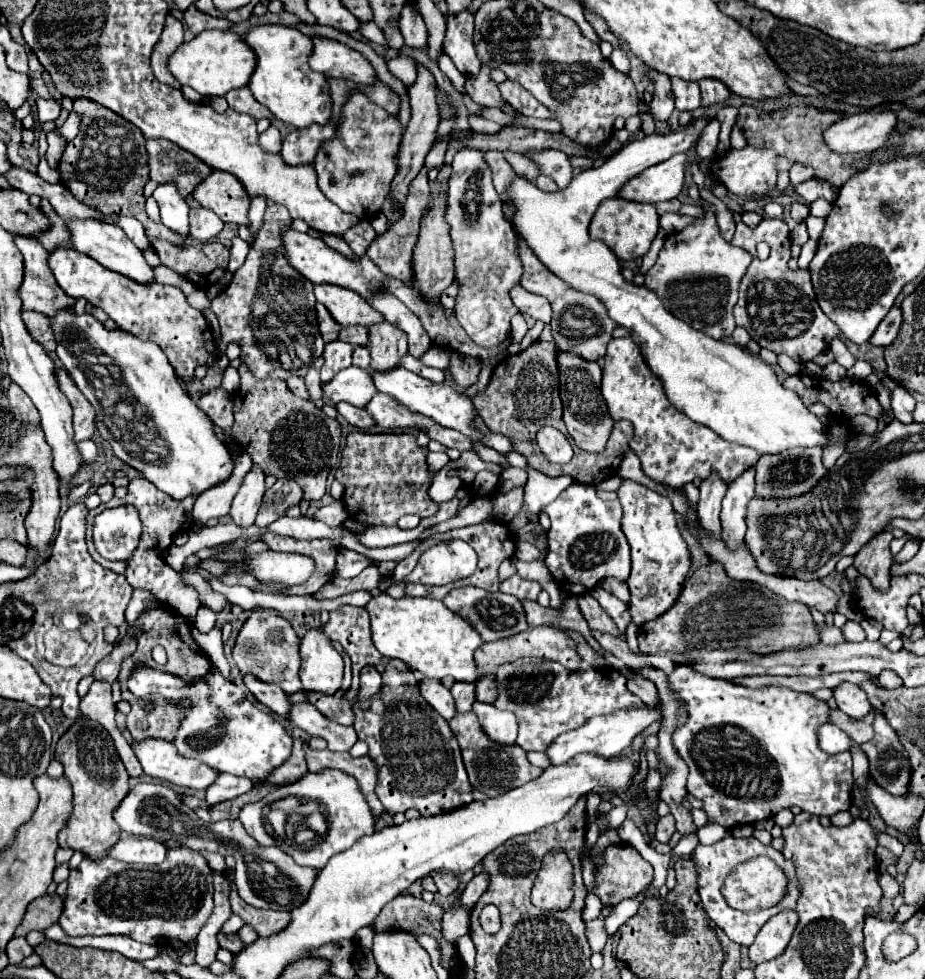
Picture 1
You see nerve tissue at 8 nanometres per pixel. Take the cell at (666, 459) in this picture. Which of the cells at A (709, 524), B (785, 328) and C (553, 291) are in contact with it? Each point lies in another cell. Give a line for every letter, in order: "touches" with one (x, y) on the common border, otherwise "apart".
A: touches (716, 478)
B: apart
C: touches (607, 346)

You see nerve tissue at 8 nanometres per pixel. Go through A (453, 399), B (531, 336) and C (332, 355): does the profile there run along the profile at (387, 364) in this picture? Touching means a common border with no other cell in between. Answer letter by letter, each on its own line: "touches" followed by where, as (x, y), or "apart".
A: touches (387, 370)
B: apart
C: apart

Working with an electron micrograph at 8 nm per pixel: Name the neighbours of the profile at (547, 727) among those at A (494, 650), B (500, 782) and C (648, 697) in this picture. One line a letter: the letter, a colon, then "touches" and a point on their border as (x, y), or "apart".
A: touches (538, 658)
B: touches (521, 747)
C: touches (633, 693)

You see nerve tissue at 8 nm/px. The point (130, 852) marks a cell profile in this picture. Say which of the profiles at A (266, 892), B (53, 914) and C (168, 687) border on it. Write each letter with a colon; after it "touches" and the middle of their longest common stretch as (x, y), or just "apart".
A: touches (142, 836)
B: apart
C: apart

